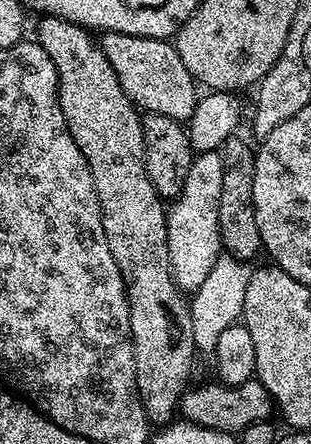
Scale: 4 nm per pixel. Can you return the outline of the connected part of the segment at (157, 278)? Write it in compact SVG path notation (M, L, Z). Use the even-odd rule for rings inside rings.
M50 16L40 17L38 22L37 41L41 48L45 48L45 52L49 52L49 60L53 60L53 68L57 68L61 112L65 116L67 127L77 148L81 148L89 164L89 172L93 176L93 188L97 188L97 200L101 204L103 213L105 240L121 272L123 285L127 288L131 343L135 353L135 379L139 399L152 423L166 424L176 417L179 401L189 389L189 383L192 381L191 369L195 366L197 349L194 344L193 320L190 319L188 299L176 284L175 277L171 275L171 261L167 247L168 207L164 199L159 197L157 188L153 188L153 180L149 180L149 172L145 168L143 118L135 103L125 92L125 88L121 88L117 80L117 72L113 72L113 64L109 64L105 52L99 47L92 31L86 26L78 26Z

